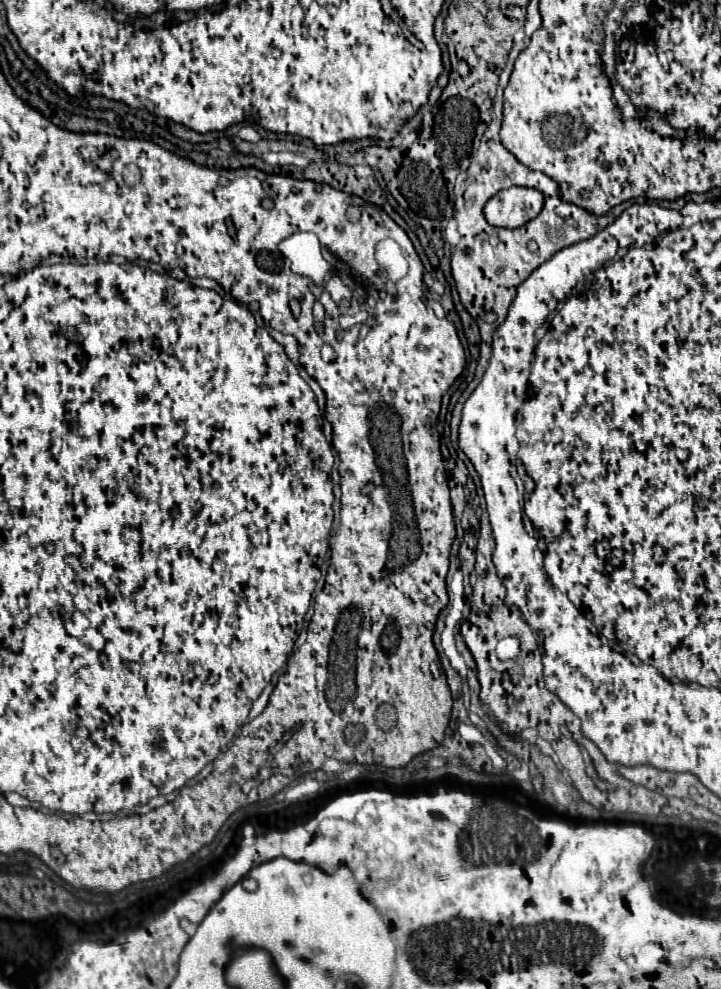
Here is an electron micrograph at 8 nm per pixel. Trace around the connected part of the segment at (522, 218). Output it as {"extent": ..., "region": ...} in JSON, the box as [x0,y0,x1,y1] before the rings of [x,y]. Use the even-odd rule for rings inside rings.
{"extent":[485,186,543,228],"region":[[[511,186],[497,192],[485,206],[485,218],[491,226],[519,228],[533,220],[543,208],[543,194],[535,188]]]}

